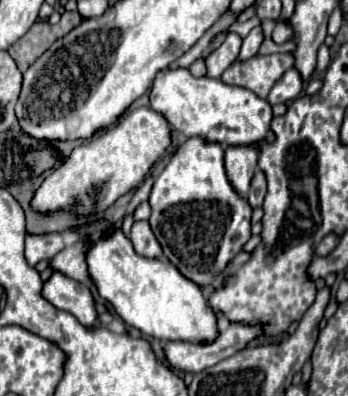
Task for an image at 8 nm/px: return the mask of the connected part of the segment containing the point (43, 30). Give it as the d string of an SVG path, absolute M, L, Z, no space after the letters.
M68 10L62 14L58 24L50 24L48 20L36 20L32 28L20 40L16 40L16 44L8 48L14 62L18 62L20 72L26 72L58 38L66 36L80 22L82 16L78 12Z

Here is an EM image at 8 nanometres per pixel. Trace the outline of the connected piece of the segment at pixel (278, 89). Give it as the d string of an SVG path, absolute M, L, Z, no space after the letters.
M290 68L288 72L284 72L284 76L270 90L268 102L270 104L290 102L290 100L298 98L298 94L302 92L302 88L304 88L304 80L300 80L300 72L296 72L296 68Z

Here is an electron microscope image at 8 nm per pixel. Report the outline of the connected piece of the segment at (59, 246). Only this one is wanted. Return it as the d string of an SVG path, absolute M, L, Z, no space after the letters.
M58 232L26 236L26 262L30 266L36 266L40 260L48 260L56 256L60 250L64 250L64 240L62 234Z

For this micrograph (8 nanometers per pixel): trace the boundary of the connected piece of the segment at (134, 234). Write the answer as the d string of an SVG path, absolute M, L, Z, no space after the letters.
M146 220L134 222L134 226L130 230L130 240L134 244L134 250L140 256L146 256L146 258L160 258L162 256L162 248L156 242L156 238L150 230L150 224Z

